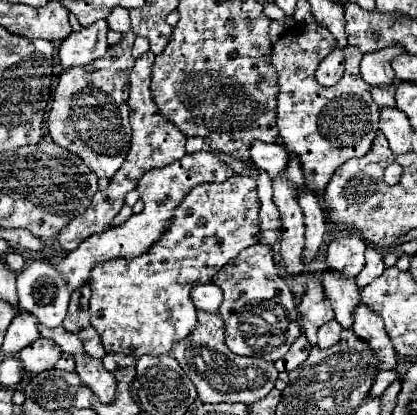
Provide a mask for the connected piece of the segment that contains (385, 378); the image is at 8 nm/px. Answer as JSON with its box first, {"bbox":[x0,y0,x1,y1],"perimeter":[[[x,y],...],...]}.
{"bbox":[369,370,399,398],"perimeter":[[[395,370],[379,372],[379,374],[377,374],[377,378],[375,378],[375,382],[373,382],[373,390],[369,392],[369,396],[371,396],[371,398],[381,396],[381,394],[383,394],[383,390],[389,386],[389,382],[393,382],[395,378],[399,378],[399,374],[397,374]]]}

